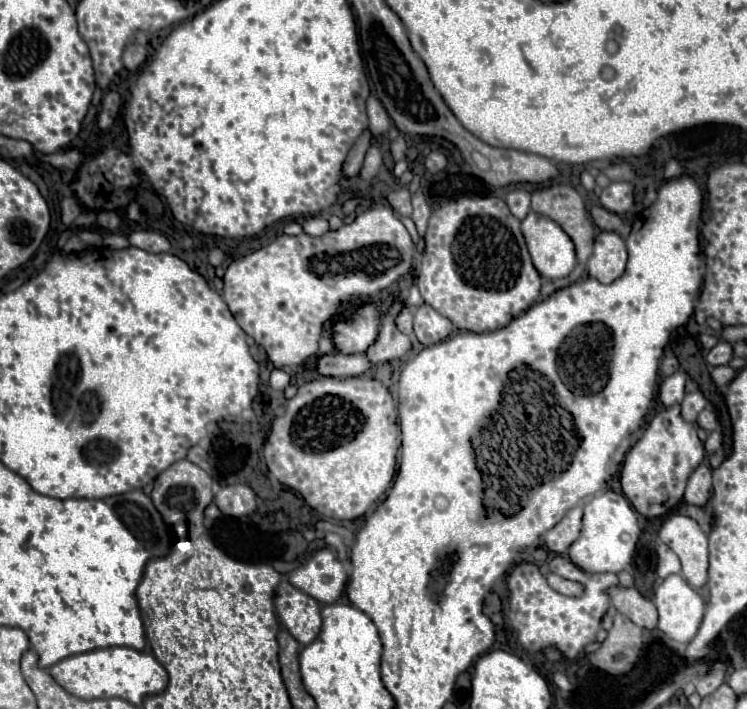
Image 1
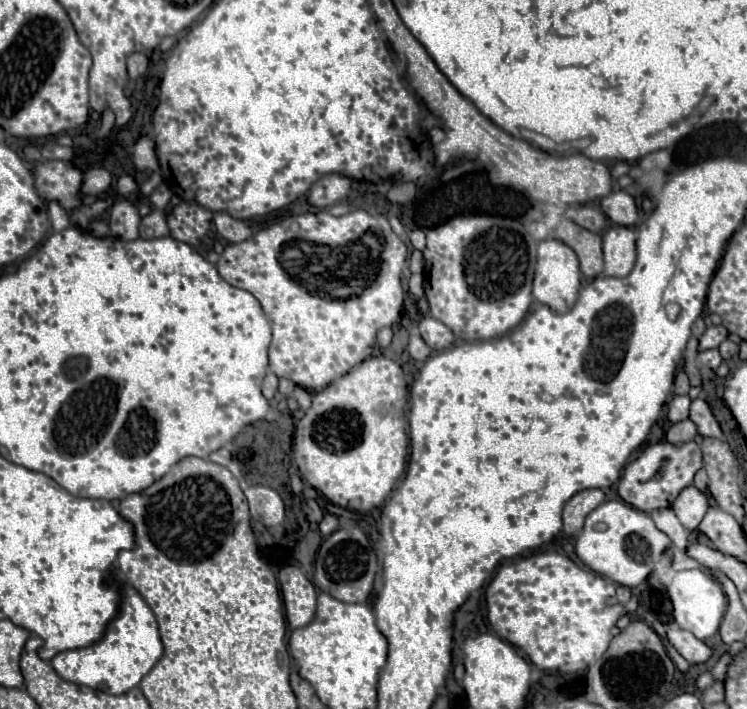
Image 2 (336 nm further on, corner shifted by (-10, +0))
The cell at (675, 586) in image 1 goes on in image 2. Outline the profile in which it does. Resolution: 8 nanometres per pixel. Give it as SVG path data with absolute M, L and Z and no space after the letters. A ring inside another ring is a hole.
M700 569L676 573L672 585L668 587L668 595L674 605L674 621L680 629L694 633L698 639L708 639L718 631L726 609L726 595L722 593L722 587L710 573L704 573Z

